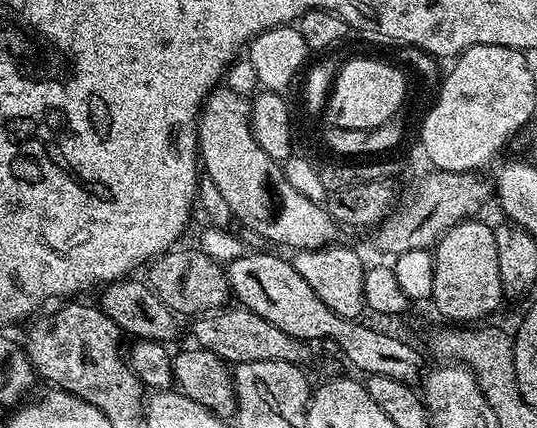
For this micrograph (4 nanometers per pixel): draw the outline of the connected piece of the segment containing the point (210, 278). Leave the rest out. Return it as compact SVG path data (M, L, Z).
M173 249L157 256L148 264L147 286L153 294L167 304L178 316L197 317L202 313L222 310L230 302L229 276L220 262L207 256L200 249L181 251Z

